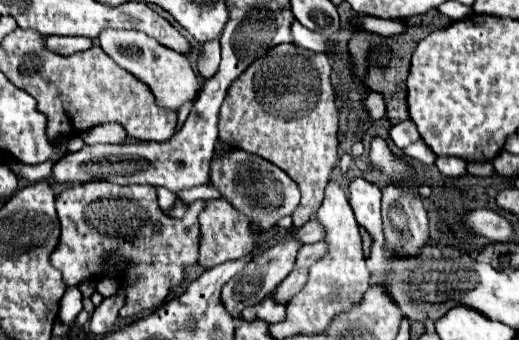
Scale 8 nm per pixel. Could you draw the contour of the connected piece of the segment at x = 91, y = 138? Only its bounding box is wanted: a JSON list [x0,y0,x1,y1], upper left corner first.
[80,122,126,144]

